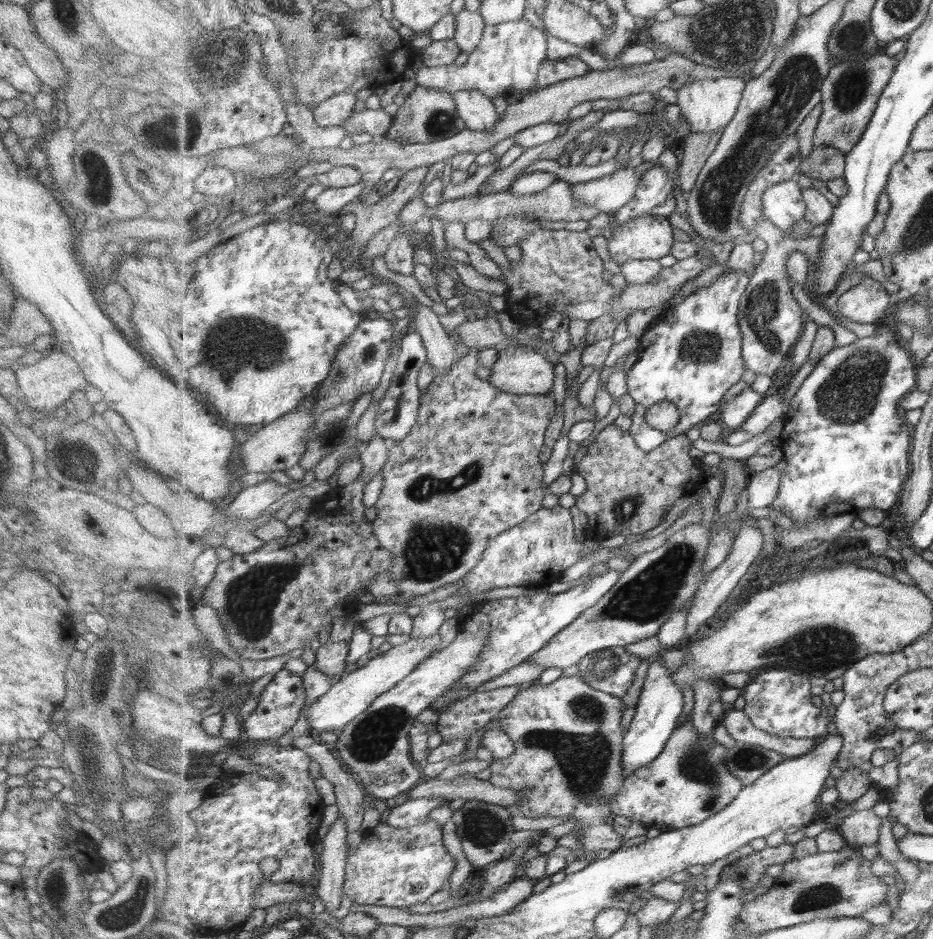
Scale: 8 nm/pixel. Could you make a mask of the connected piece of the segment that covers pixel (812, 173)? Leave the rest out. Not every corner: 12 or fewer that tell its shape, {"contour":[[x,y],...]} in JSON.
{"contour":[[815,147],[799,173],[810,179],[844,178],[846,155]]}

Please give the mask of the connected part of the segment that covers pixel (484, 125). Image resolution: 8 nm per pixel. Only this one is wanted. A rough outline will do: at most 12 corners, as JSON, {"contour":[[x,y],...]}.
{"contour":[[478,90],[453,93],[457,114],[475,132],[499,124],[491,97]]}

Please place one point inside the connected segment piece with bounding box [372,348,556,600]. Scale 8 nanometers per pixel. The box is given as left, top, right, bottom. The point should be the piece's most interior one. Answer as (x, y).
(470, 470)

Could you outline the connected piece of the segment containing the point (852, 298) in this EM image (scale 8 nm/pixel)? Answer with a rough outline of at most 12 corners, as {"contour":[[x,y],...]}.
{"contour":[[866,276],[834,306],[853,322],[878,324],[893,299]]}

